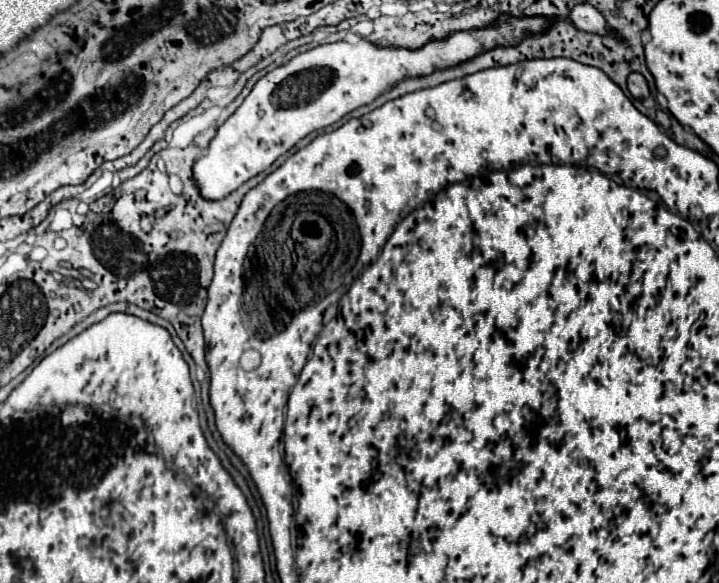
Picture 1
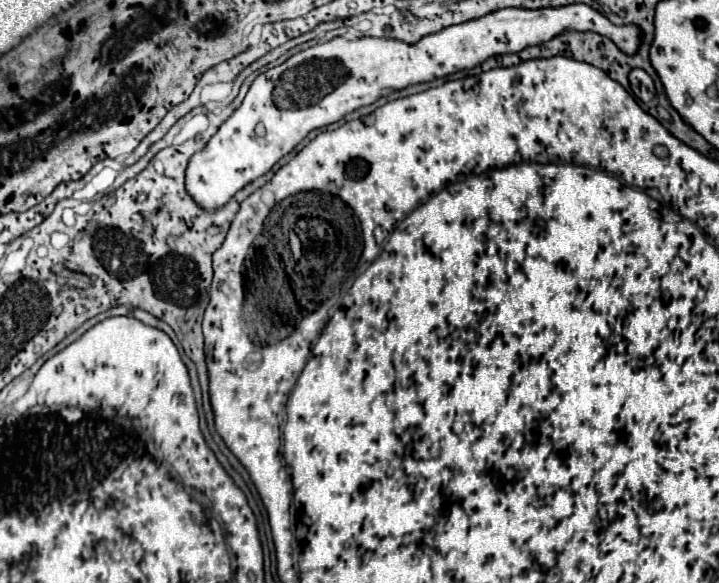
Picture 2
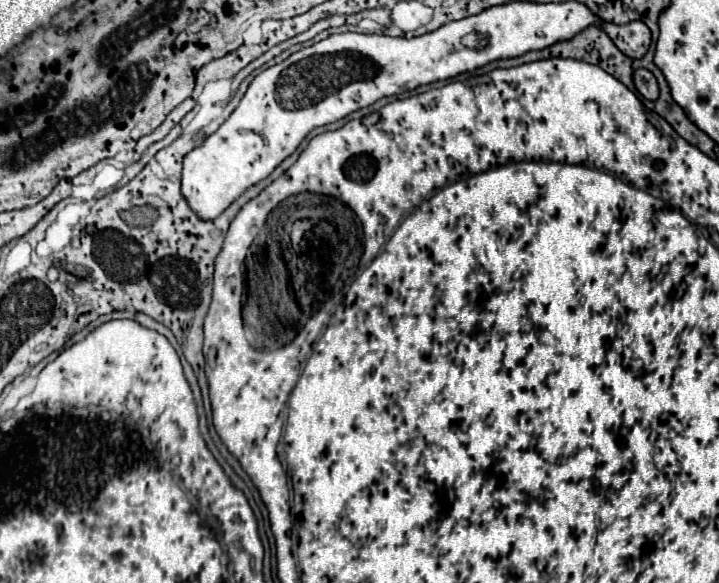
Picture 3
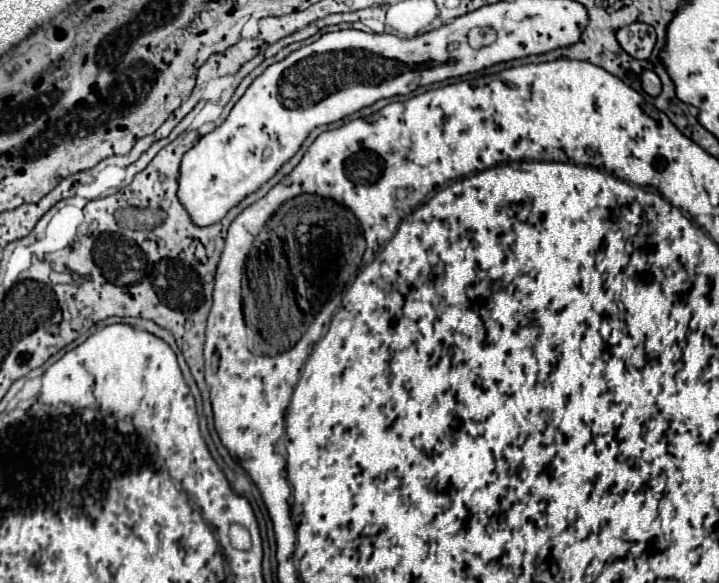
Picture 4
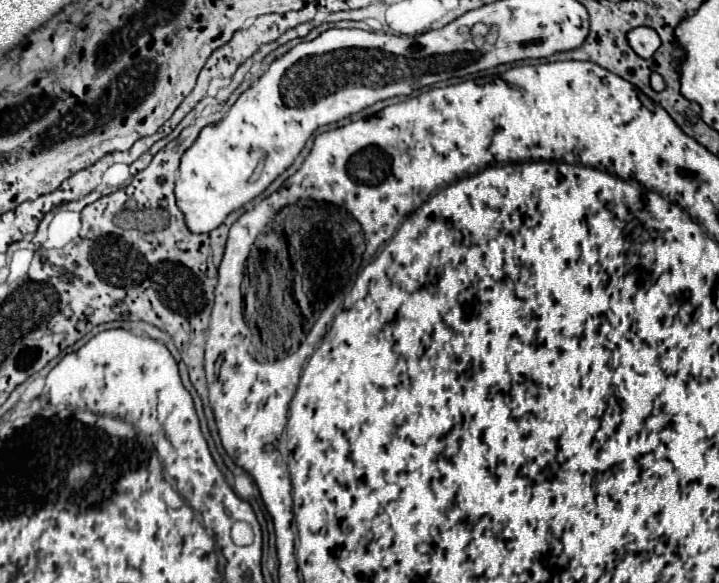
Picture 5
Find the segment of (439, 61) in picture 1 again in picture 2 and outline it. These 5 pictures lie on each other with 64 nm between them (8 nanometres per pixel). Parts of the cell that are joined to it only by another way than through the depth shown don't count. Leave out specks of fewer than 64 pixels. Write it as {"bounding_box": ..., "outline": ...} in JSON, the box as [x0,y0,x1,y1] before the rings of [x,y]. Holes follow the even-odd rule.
{"bounding_box":[186,4,638,208],"outline":[[[570,4],[564,8],[542,8],[542,10],[524,10],[524,8],[504,8],[496,10],[488,16],[482,16],[480,20],[470,20],[464,24],[448,26],[442,32],[424,36],[416,44],[404,44],[400,40],[382,40],[382,38],[358,38],[358,40],[346,40],[346,38],[334,38],[330,42],[316,44],[304,52],[294,54],[284,64],[266,70],[260,74],[240,108],[220,126],[220,130],[210,138],[206,148],[192,156],[188,170],[186,170],[186,188],[188,194],[204,208],[220,208],[224,206],[238,190],[242,190],[248,182],[256,180],[258,176],[266,174],[282,156],[292,152],[296,144],[312,130],[328,126],[344,118],[346,114],[368,106],[376,102],[380,96],[388,96],[390,92],[396,92],[400,88],[406,88],[410,84],[428,82],[440,76],[448,76],[458,70],[474,68],[476,64],[484,62],[488,56],[494,54],[508,54],[508,52],[520,52],[526,46],[542,44],[550,40],[552,36],[564,32],[564,30],[578,30],[578,32],[596,32],[606,38],[610,38],[622,52],[636,52],[638,48],[638,36],[636,28],[632,26],[614,26],[610,20],[606,20],[600,12],[596,12],[588,4]]]}

